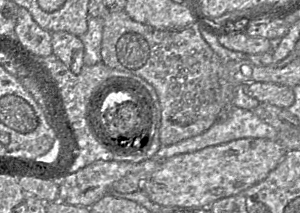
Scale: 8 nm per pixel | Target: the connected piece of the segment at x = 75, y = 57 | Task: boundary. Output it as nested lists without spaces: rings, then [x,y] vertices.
[[[65,31],[52,34],[52,51],[74,74],[79,74],[84,66],[84,45],[80,37]]]

